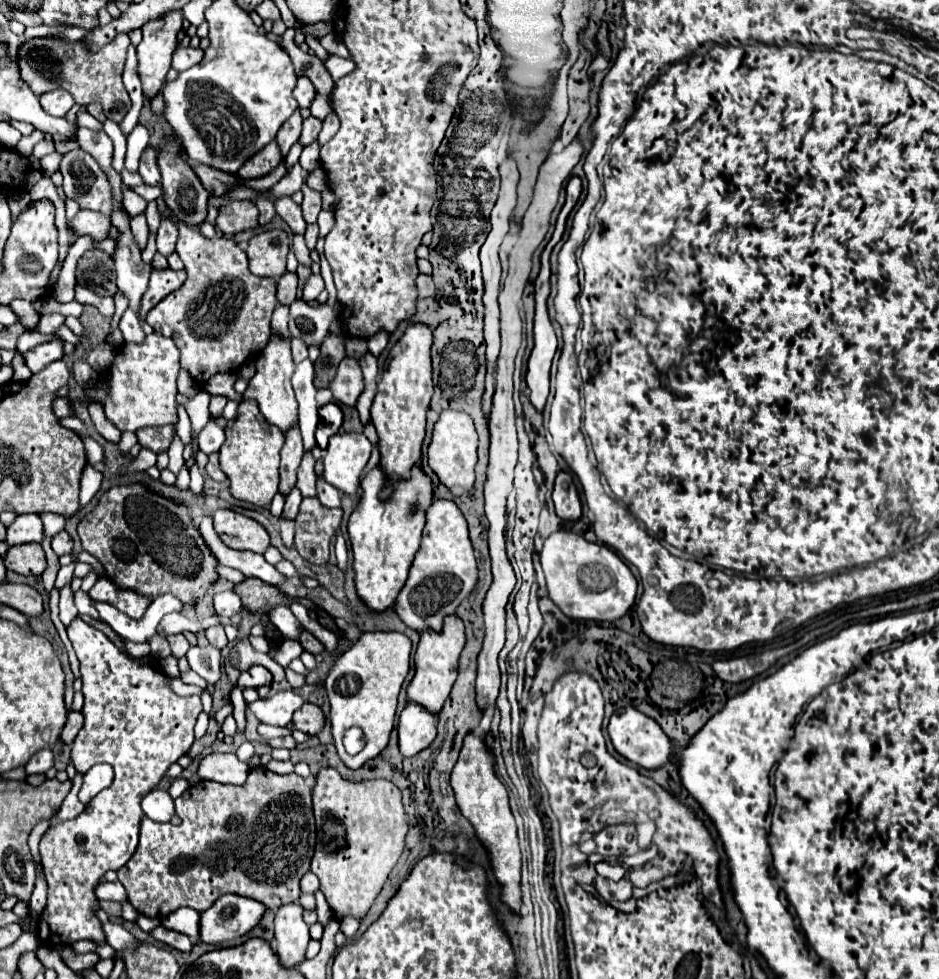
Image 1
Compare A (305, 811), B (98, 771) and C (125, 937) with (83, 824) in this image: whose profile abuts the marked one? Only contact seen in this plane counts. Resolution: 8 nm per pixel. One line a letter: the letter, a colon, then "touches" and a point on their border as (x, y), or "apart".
A: touches (137, 844)
B: touches (104, 787)
C: touches (103, 932)

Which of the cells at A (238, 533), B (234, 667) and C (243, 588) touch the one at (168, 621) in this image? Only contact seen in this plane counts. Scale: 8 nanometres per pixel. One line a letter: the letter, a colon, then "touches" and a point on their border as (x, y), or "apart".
A: apart
B: apart
C: apart

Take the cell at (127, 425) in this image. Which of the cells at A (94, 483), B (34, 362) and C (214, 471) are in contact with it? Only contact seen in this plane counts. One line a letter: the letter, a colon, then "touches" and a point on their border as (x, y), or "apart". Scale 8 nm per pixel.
A: apart
B: apart
C: apart

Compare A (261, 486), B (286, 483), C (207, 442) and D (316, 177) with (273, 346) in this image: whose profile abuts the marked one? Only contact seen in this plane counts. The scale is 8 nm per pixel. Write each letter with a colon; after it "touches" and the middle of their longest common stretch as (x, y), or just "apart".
A: touches (262, 415)
B: touches (291, 428)
C: apart
D: apart

